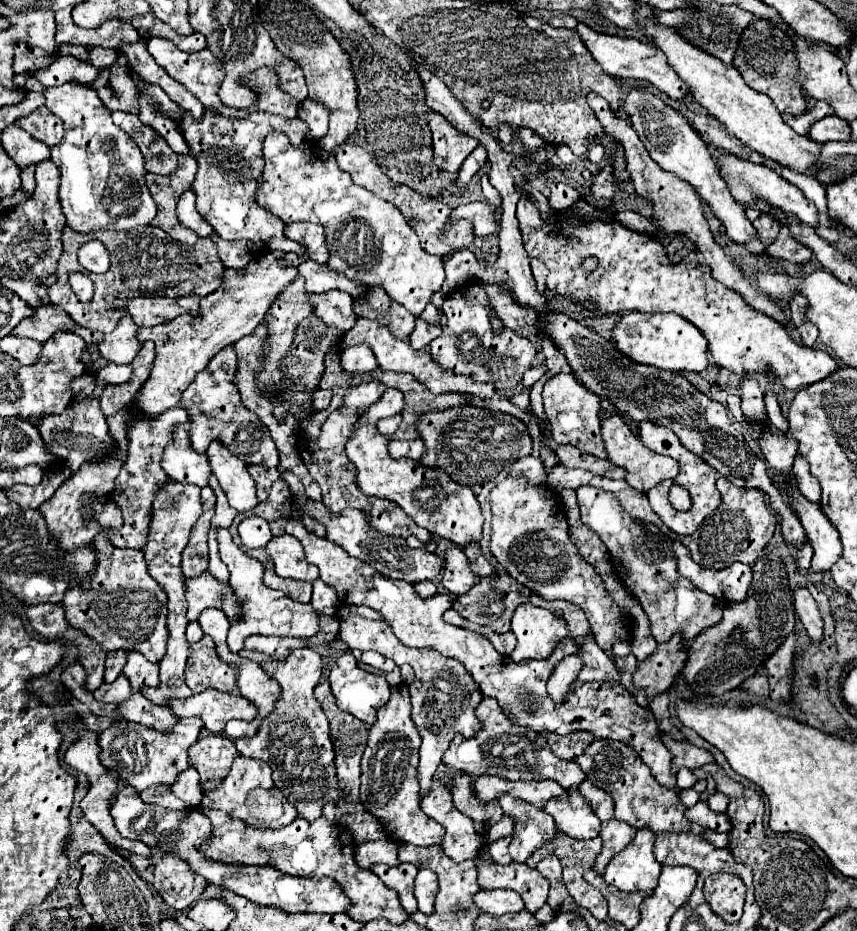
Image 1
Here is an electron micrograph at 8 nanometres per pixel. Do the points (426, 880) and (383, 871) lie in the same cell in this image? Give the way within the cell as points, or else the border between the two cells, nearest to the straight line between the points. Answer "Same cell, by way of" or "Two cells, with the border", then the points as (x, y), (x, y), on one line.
Two cells, with the border (419, 911), (419, 904), (417, 903), (417, 898), (414, 894), (414, 882), (420, 870)

